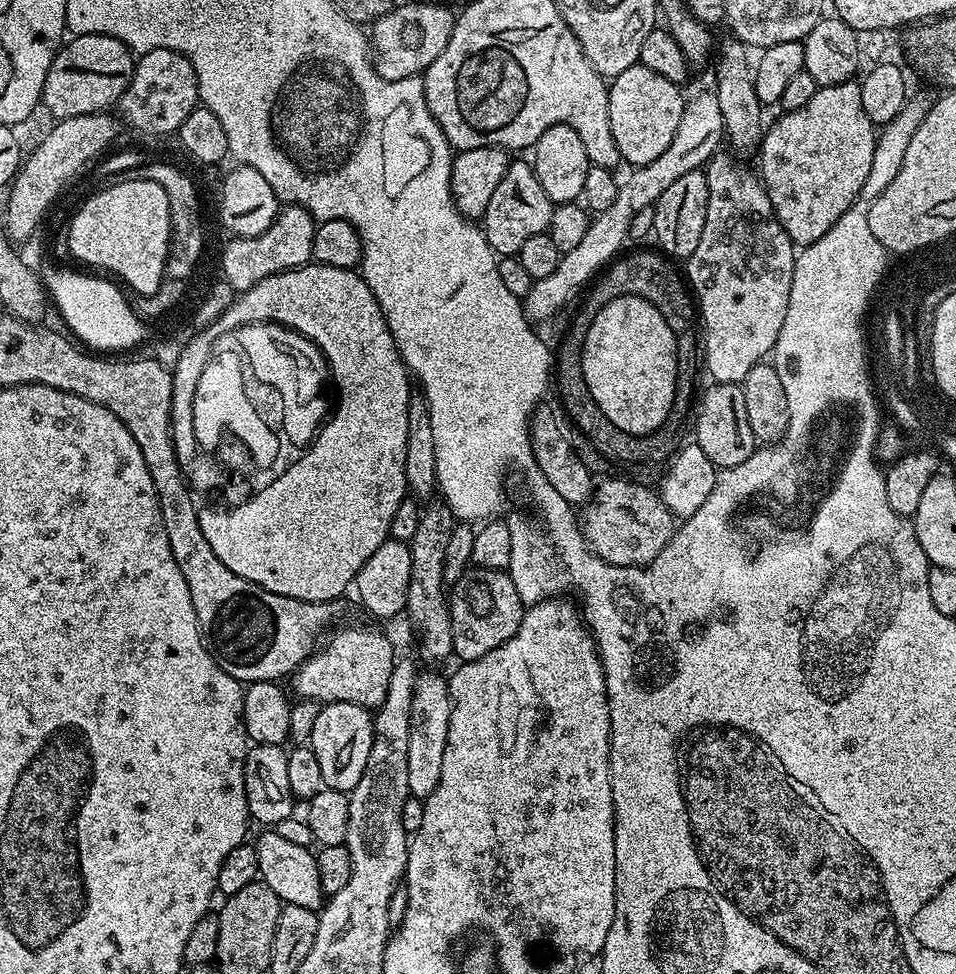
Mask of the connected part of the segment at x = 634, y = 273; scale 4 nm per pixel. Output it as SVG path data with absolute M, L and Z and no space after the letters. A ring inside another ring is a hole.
M659 251L653 252L632 252L629 256L621 255L612 261L595 277L594 283L583 293L582 299L579 301L580 309L576 312L576 317L572 320L572 325L568 328L568 333L564 336L564 341L560 344L560 349L554 352L554 384L560 387L560 400L564 403L564 412L570 419L576 423L576 428L601 452L604 456L609 456L612 460L621 460L624 464L656 464L667 461L669 457L677 451L676 435L684 428L684 419L689 419L690 409L694 404L694 396L692 400L692 387L696 384L696 360L698 364L698 332L692 327L698 324L698 308L694 303L693 293L690 291L689 285L686 283L685 277L680 276L671 268L669 261L665 259ZM619 296L637 296L646 302L650 302L662 314L662 318L666 318L666 326L670 326L670 330L676 336L676 401L672 403L670 414L666 418L664 425L657 432L651 432L645 436L635 436L634 434L626 434L622 430L618 430L618 426L614 426L614 422L610 422L610 418L606 418L606 414L602 414L602 410L598 410L598 402L594 402L594 398L590 398L590 390L586 386L586 378L582 374L582 350L586 342L586 330L590 330L590 322L594 322L594 318L598 314L598 310L602 310L602 306L606 306L606 302L610 302Z

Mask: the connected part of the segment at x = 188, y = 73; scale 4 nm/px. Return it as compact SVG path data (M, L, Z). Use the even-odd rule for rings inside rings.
M159 48L143 53L135 61L132 81L118 101L118 116L125 125L148 136L164 136L167 132L179 133L186 114L198 106L198 78L194 66L181 52ZM128 123L128 124L127 124Z

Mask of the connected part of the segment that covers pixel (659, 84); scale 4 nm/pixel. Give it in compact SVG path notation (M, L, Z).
M642 63L630 66L630 70L622 70L622 74L611 77L608 89L608 109L610 110L610 130L614 130L614 142L620 151L621 161L628 166L643 166L654 162L658 154L670 146L674 139L674 130L678 130L678 122L682 122L682 114L686 103L686 96L680 93L681 89L662 74L654 74Z

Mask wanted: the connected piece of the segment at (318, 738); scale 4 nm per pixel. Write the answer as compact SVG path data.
M334 702L321 707L318 719L314 722L314 734L310 746L314 750L314 758L318 758L318 766L322 769L322 778L326 788L350 794L354 786L358 786L358 778L362 778L362 770L366 770L366 758L370 758L373 731L373 713L354 702Z

